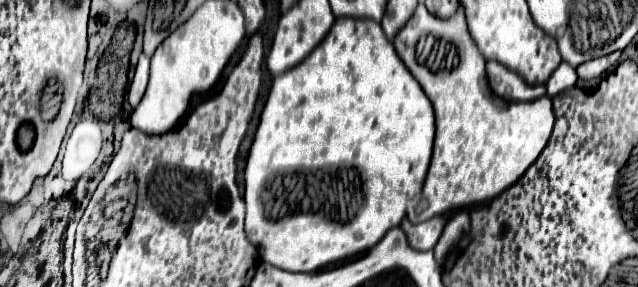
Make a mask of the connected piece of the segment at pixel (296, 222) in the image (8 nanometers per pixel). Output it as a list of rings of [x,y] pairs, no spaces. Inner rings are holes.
[[[338,17],[336,23],[332,25],[330,33],[324,37],[324,41],[300,65],[292,67],[290,71],[278,75],[272,81],[272,89],[270,89],[270,95],[268,95],[266,105],[262,109],[260,125],[254,135],[254,143],[250,147],[250,155],[248,155],[248,163],[246,163],[244,201],[246,201],[246,235],[248,235],[250,243],[258,249],[260,257],[266,263],[270,263],[278,269],[286,269],[286,271],[316,271],[328,263],[336,263],[336,261],[342,261],[352,255],[368,251],[386,235],[386,231],[390,231],[392,227],[402,223],[402,215],[406,215],[408,203],[422,193],[422,185],[424,185],[430,157],[432,157],[432,141],[434,141],[432,103],[426,97],[426,93],[422,91],[420,83],[404,67],[402,59],[396,55],[396,49],[386,39],[380,23],[376,23],[374,19]],[[332,165],[342,167],[340,177],[344,177],[344,189],[328,187],[328,181],[330,181],[330,185],[336,185],[336,183],[332,183],[336,177],[330,177],[336,173],[336,171],[330,171]]]

